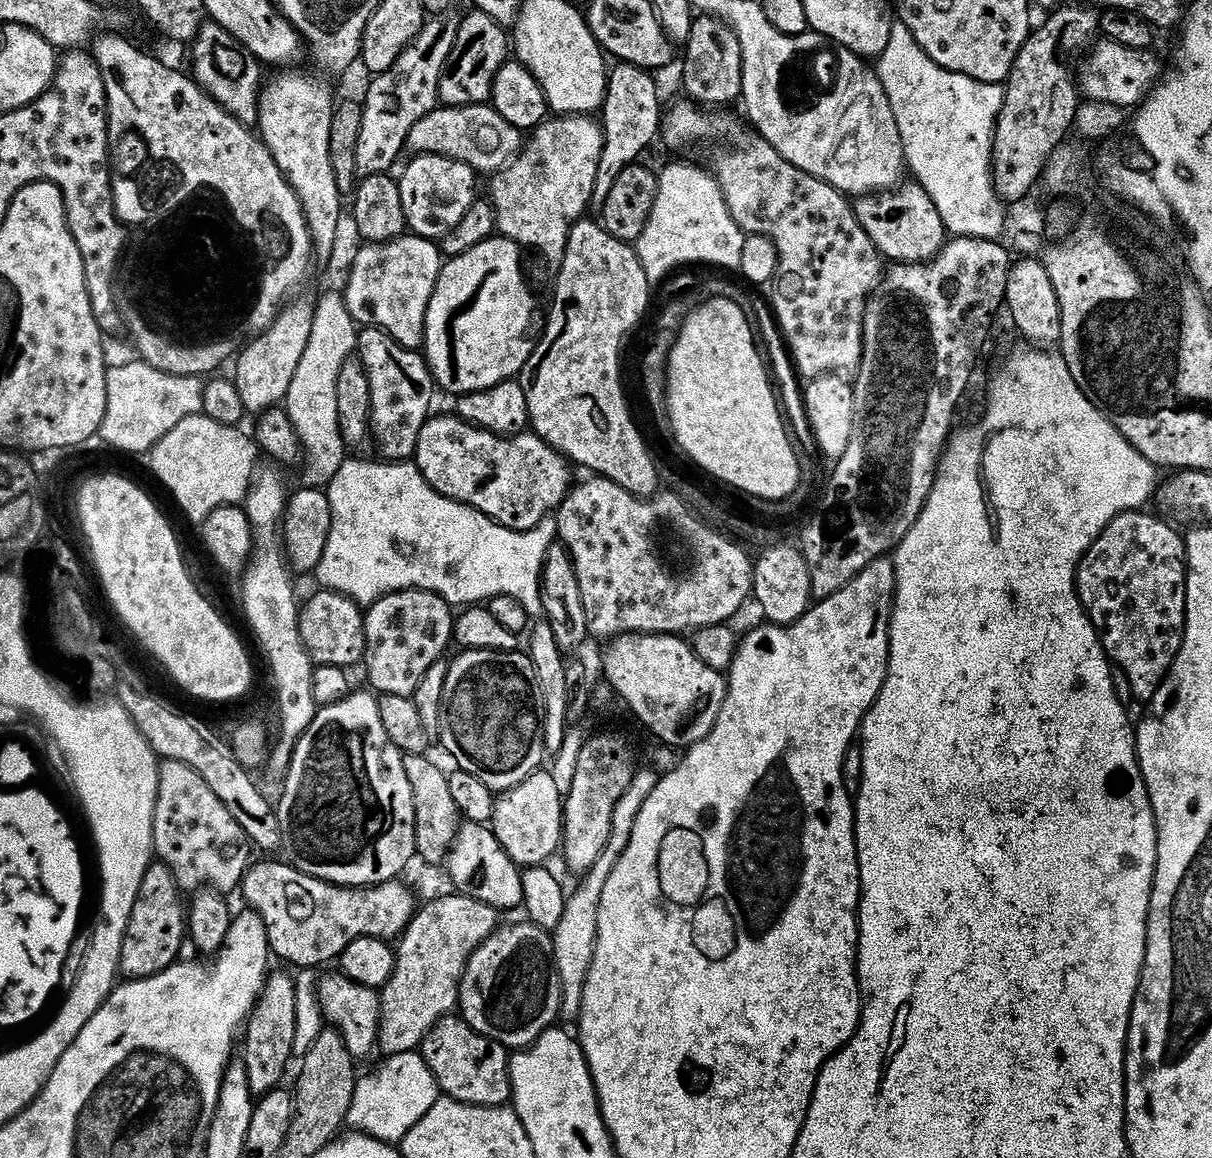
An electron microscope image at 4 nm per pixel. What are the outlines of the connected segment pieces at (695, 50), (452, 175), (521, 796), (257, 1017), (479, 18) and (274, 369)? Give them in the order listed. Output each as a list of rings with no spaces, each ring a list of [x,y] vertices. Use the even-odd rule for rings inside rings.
[[[699,15],[692,24],[684,49],[684,86],[691,101],[715,108],[739,101],[742,92],[741,44],[732,29],[716,17]]]
[[[434,154],[417,155],[398,183],[402,194],[403,212],[409,231],[427,240],[439,241],[454,230],[478,199],[478,174],[462,161]]]
[[[551,771],[535,772],[526,782],[514,786],[495,801],[491,809],[490,828],[506,855],[519,866],[540,866],[562,848],[564,801]]]
[[[273,971],[264,984],[259,1004],[248,1018],[242,1036],[242,1063],[248,1071],[249,1086],[253,1093],[263,1094],[281,1087],[283,1080],[280,1079],[287,1074],[288,1063],[294,1060],[295,996],[295,979],[284,972]]]
[[[472,10],[469,13],[464,21],[459,21],[453,52],[440,73],[439,103],[450,108],[487,105],[492,98],[494,78],[510,56],[509,33],[485,12]]]
[[[289,303],[263,333],[239,353],[235,361],[234,379],[238,394],[242,394],[242,402],[249,413],[261,414],[268,408],[283,405],[288,399],[290,382],[294,382],[294,374],[298,374],[298,362],[302,362],[302,354],[306,354],[306,346],[314,330],[313,305],[296,303]]]

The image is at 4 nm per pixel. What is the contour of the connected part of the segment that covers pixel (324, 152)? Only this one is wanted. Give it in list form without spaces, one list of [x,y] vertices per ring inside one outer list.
[[[292,70],[263,89],[260,98],[259,135],[270,150],[274,162],[284,173],[304,207],[309,232],[317,257],[331,257],[338,238],[338,222],[342,215],[338,182],[331,165],[330,136],[334,115],[332,92],[312,76],[295,76]]]

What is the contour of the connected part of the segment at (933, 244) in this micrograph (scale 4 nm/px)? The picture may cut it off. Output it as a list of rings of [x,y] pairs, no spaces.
[[[904,182],[887,191],[859,197],[855,201],[856,217],[870,234],[881,257],[897,264],[927,264],[944,249],[944,223],[926,190],[921,184]]]

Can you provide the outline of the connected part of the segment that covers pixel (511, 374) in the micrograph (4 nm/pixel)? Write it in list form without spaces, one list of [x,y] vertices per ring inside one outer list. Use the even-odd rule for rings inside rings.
[[[493,238],[482,242],[482,246],[474,246],[474,250],[470,250],[461,256],[451,257],[441,267],[440,277],[436,283],[434,294],[430,298],[430,306],[426,314],[426,334],[424,335],[423,351],[432,348],[432,356],[427,360],[428,367],[432,369],[432,378],[436,381],[441,389],[444,388],[448,392],[456,392],[457,397],[465,396],[467,392],[477,392],[478,390],[486,390],[498,386],[502,382],[519,377],[523,372],[526,362],[530,358],[534,347],[534,336],[532,332],[532,319],[536,316],[536,304],[532,301],[532,292],[528,289],[528,284],[524,281],[524,268],[520,265],[521,245],[516,244],[513,240],[505,240],[503,238]]]

